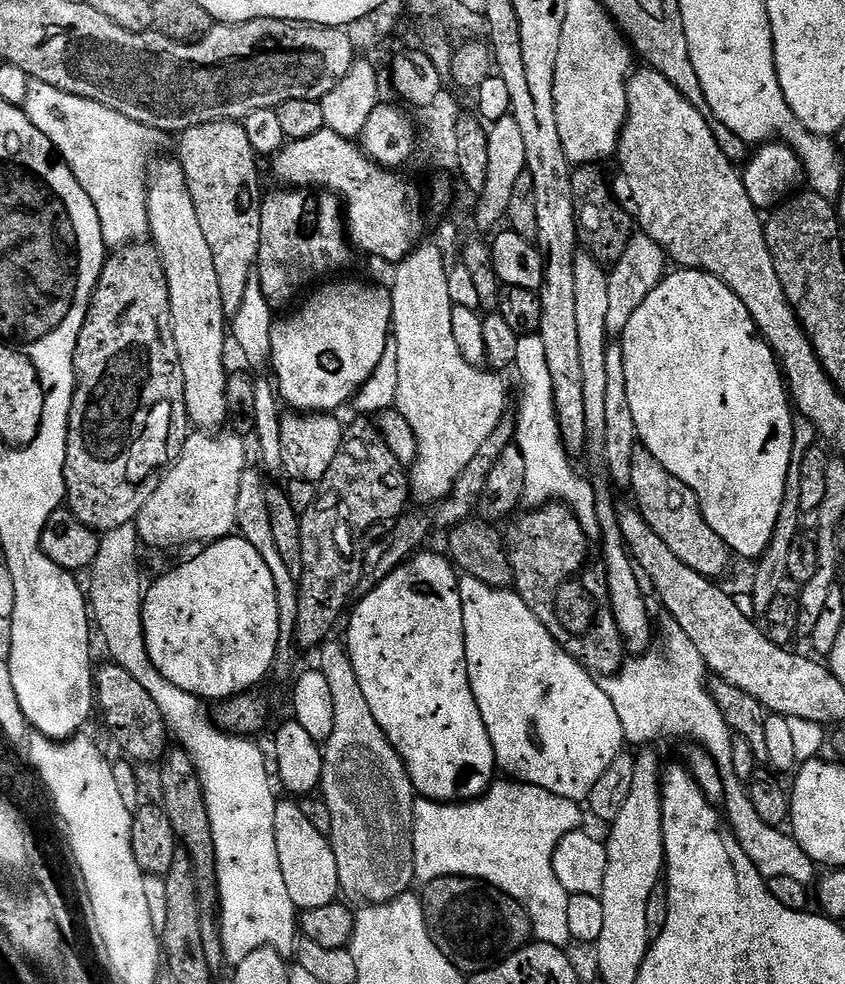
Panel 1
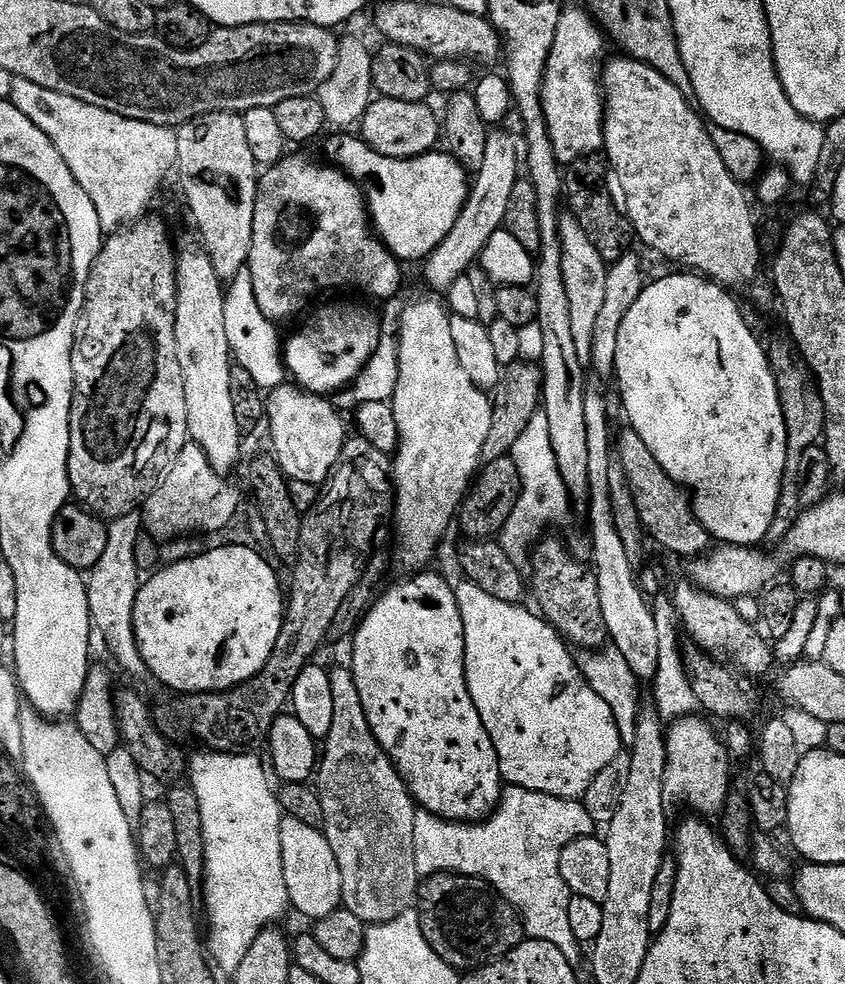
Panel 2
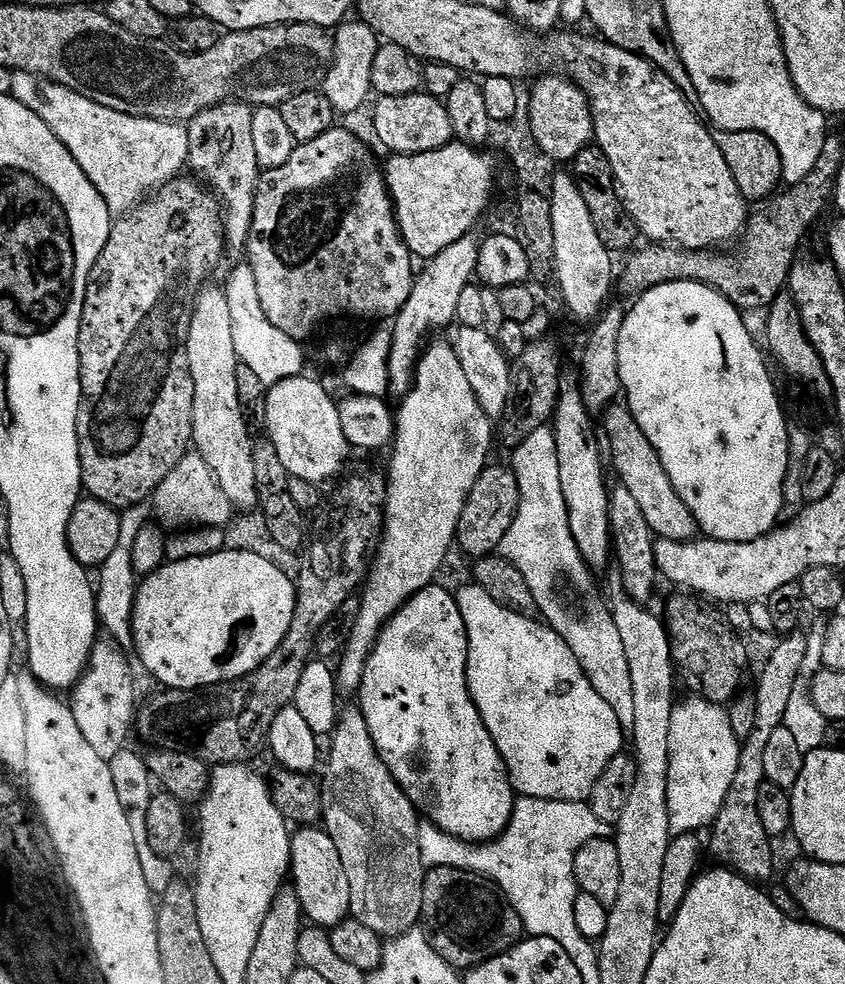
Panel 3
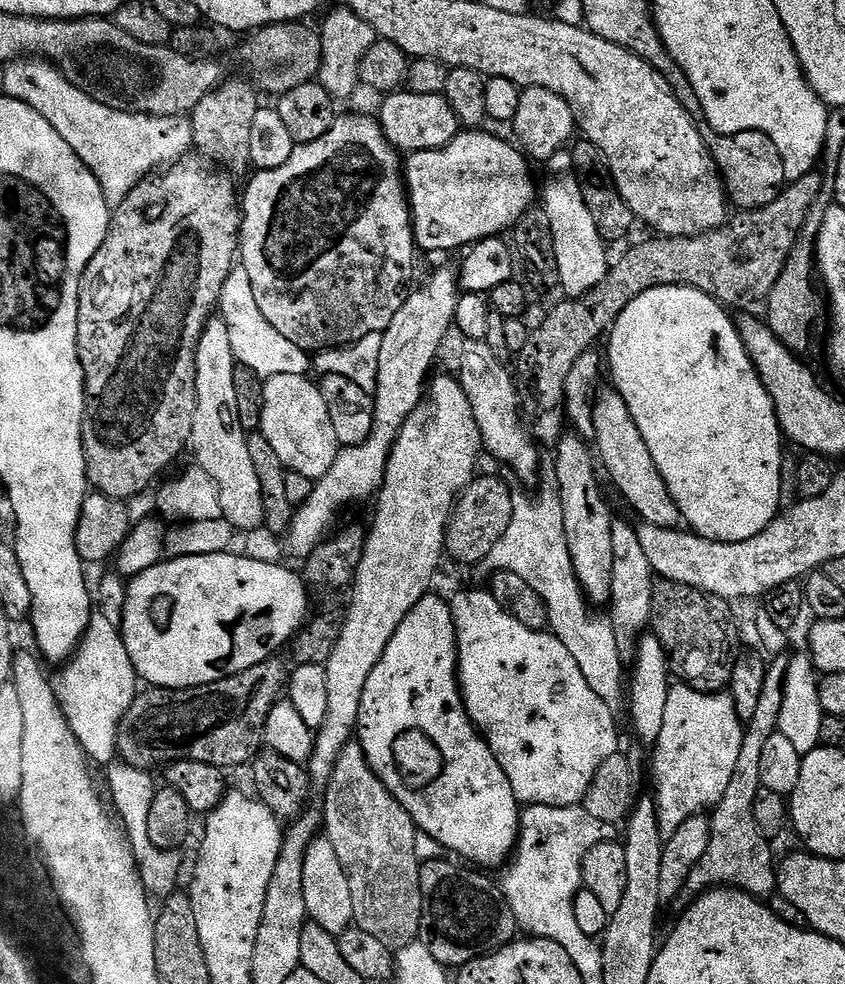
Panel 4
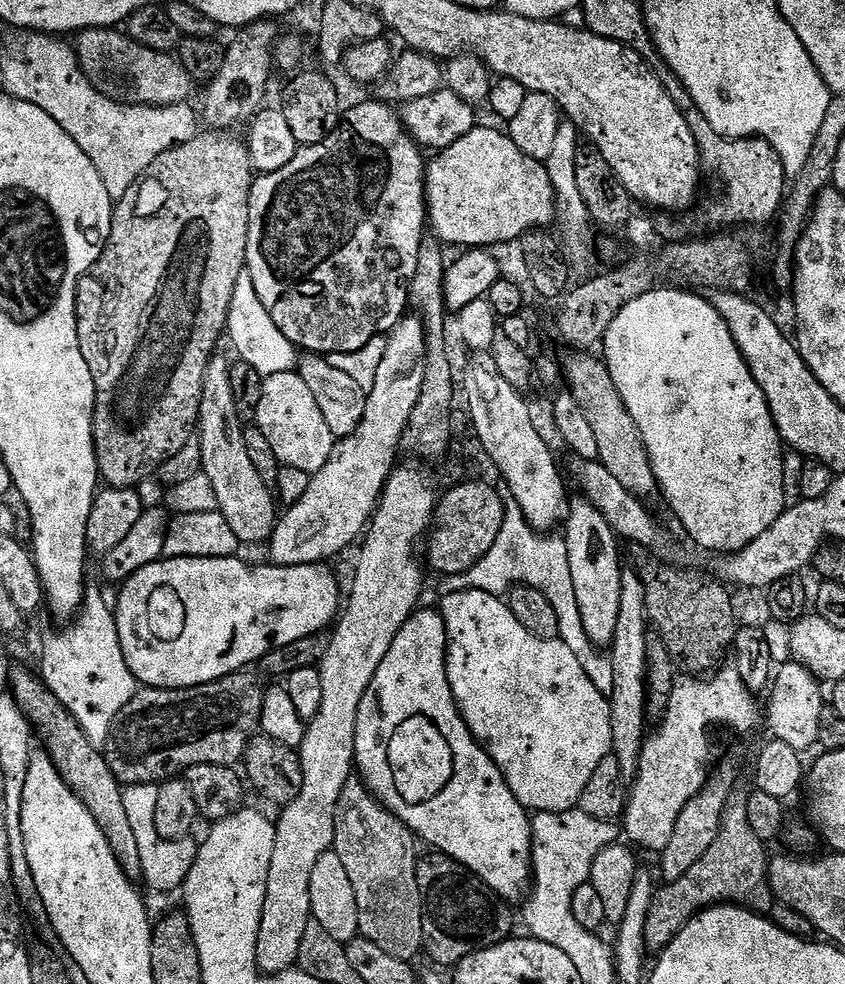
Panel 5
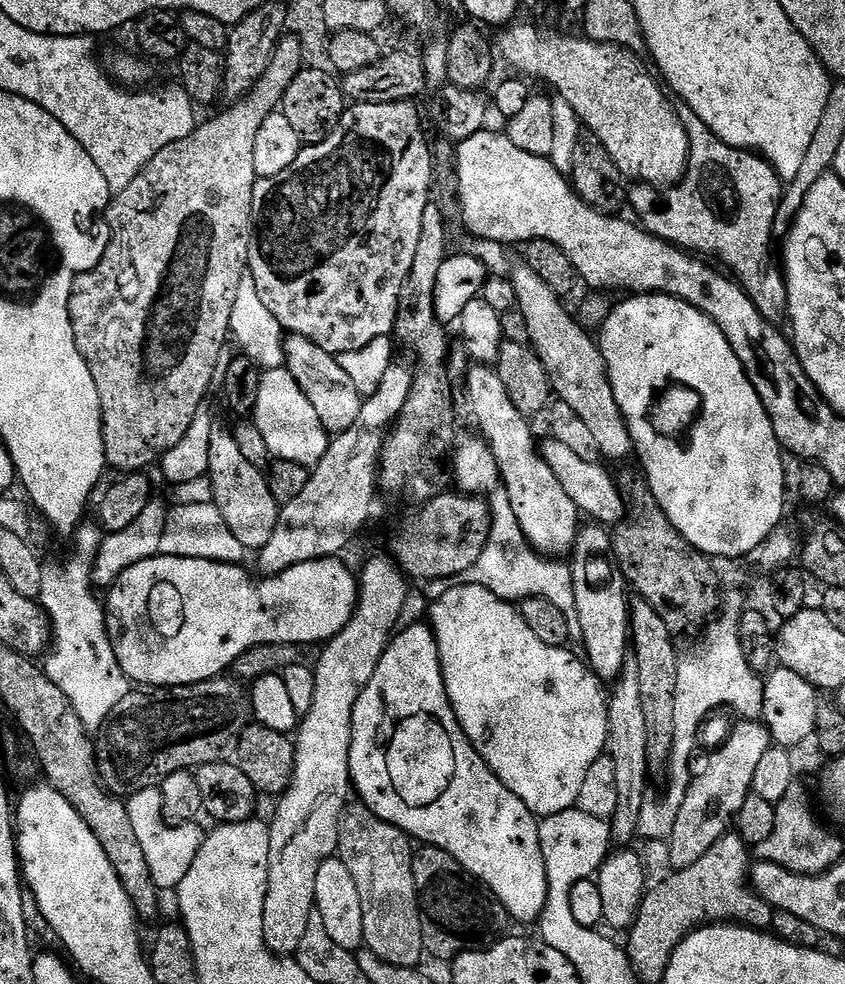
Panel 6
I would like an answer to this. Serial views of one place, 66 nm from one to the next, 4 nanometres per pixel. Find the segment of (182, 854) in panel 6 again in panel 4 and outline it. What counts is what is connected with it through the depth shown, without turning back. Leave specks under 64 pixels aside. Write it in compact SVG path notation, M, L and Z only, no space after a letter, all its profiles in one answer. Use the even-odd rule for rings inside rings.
M116 760L107 765L105 772L110 788L108 796L113 811L119 818L132 847L132 852L135 854L136 866L143 880L144 888L154 898L156 896L160 896L159 898L171 896L179 887L180 854L174 850L163 850L154 846L150 842L149 834L150 809L158 786L157 781L154 782L151 777L153 775L147 769L132 767L121 760Z

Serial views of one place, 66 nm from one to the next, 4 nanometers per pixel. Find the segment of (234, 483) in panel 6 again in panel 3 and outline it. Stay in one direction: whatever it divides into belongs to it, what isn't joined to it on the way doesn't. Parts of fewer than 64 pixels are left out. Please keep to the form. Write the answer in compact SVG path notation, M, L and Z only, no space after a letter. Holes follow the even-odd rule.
M205 286L196 297L186 338L186 358L190 366L190 378L194 382L194 450L203 458L206 466L210 466L222 494L226 494L233 509L240 514L250 512L257 507L258 502L252 457L254 440L248 437L245 409L238 398L238 359L227 294L223 287Z

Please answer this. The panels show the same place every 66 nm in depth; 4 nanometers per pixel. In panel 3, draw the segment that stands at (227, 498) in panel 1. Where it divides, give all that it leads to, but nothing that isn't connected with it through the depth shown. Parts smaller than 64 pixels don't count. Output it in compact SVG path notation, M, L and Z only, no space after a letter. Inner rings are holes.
M195 450L189 451L178 462L178 466L166 474L164 481L152 493L151 504L156 511L155 523L164 530L191 530L197 526L223 529L234 516L232 504L226 494L222 494L210 466L206 466Z

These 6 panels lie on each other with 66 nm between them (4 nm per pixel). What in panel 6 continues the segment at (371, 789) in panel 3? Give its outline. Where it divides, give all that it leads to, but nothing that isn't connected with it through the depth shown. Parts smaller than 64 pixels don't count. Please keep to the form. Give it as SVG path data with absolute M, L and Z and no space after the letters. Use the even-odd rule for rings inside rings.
M352 802L347 805L344 809L344 815L340 818L340 846L338 849L338 859L342 862L346 862L346 870L350 870L350 874L354 877L354 886L358 886L358 898L362 898L362 930L364 931L364 944L366 945L367 951L373 952L378 956L378 958L382 958L382 962L390 962L390 966L400 966L402 968L415 968L421 962L420 959L425 959L426 953L424 951L424 931L422 930L422 922L420 921L420 900L416 897L416 883L414 882L414 870L412 869L412 853L414 851L413 841L408 837L408 835L403 832L400 828L395 828L393 824L390 822L386 822L382 818L378 818L371 812L367 806L359 802Z

